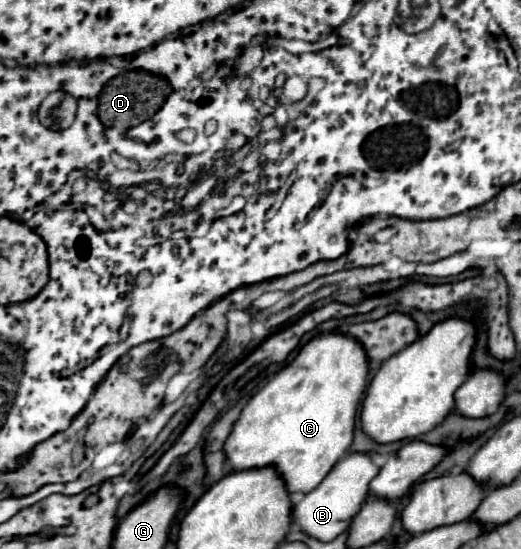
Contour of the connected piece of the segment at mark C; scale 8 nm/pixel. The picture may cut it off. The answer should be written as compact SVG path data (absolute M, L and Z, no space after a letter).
M322 333L310 339L292 363L280 369L266 387L262 387L242 409L228 441L224 443L224 453L234 471L254 469L274 465L282 479L286 481L286 489L290 493L312 491L346 455L352 445L354 421L358 403L366 391L368 381L368 357L364 357L364 349L360 349L360 341L352 341L352 337L344 337L344 333Z

